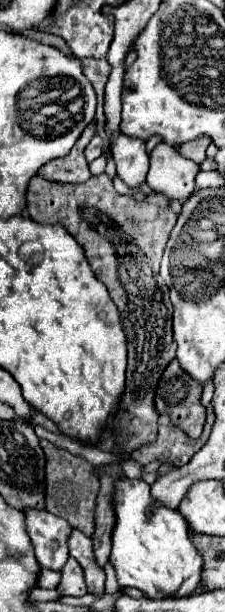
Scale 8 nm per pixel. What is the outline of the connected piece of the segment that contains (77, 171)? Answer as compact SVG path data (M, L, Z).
M91 123L85 129L85 133L73 145L73 151L69 151L69 155L45 163L37 171L37 175L43 179L49 179L49 181L59 181L59 183L83 183L85 179L89 179L91 171L89 171L89 163L85 161L83 149L93 135L95 135L95 123Z

